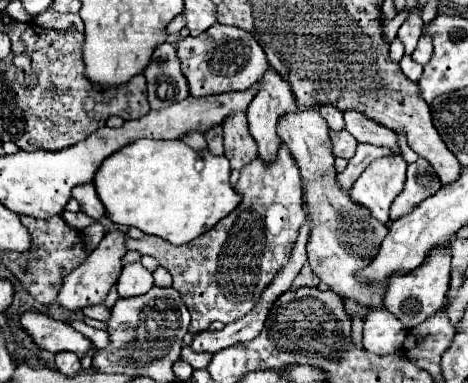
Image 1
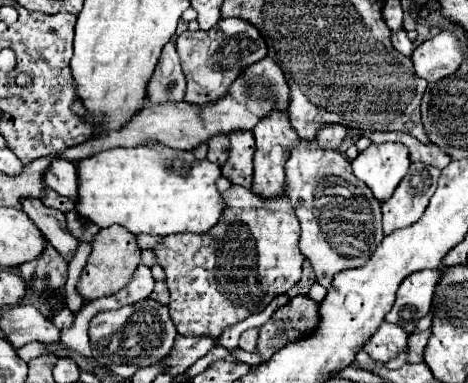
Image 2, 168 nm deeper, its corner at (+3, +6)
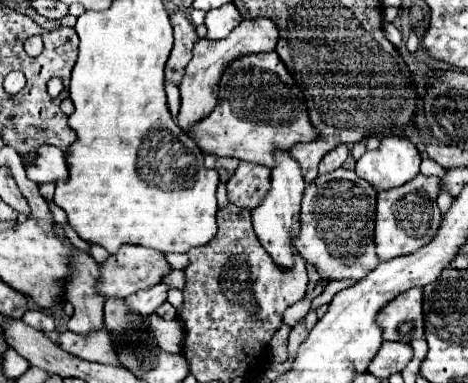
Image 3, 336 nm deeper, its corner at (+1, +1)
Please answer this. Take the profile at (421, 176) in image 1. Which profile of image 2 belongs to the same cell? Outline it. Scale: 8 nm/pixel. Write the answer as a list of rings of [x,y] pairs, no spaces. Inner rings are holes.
[[[413,162],[407,178],[403,178],[403,182],[397,186],[395,194],[383,202],[383,232],[389,234],[417,222],[437,188],[437,180],[437,168],[423,162]]]

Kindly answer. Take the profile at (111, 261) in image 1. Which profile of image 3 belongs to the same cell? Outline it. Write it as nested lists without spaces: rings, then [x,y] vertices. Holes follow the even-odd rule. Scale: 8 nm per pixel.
[[[123,245],[117,255],[111,255],[103,267],[101,267],[101,279],[97,283],[97,289],[101,295],[105,297],[129,297],[133,293],[137,293],[139,289],[149,289],[157,283],[161,283],[161,279],[171,271],[171,265],[167,263],[165,255],[155,251],[155,249],[147,249],[141,245]]]

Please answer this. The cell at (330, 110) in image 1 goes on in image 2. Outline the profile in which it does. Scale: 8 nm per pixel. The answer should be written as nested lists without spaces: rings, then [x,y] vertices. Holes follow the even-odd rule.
[[[323,124],[323,126],[319,128],[317,140],[319,140],[319,144],[321,144],[321,146],[337,150],[345,136],[347,136],[347,130],[345,130],[345,126],[343,126],[343,124]]]

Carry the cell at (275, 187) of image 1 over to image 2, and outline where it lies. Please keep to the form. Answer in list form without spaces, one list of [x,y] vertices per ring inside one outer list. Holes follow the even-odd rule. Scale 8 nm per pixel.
[[[231,186],[221,194],[225,200],[225,210],[221,220],[205,234],[173,234],[163,236],[161,242],[153,248],[157,262],[165,270],[167,286],[171,292],[169,312],[177,326],[177,332],[183,336],[215,336],[219,338],[221,330],[237,324],[249,314],[261,312],[277,294],[285,294],[301,278],[301,266],[305,256],[299,250],[299,220],[295,218],[295,208],[287,194],[273,198],[263,198],[253,192],[253,188]]]

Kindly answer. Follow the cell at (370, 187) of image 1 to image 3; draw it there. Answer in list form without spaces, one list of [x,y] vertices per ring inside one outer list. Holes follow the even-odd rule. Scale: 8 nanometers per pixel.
[[[387,135],[381,145],[367,151],[355,165],[355,173],[367,179],[377,191],[401,187],[419,175],[421,155],[407,137]]]

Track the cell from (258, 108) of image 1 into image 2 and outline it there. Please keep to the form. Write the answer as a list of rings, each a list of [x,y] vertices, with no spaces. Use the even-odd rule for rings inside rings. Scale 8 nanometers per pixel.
[[[275,110],[269,116],[261,118],[257,122],[257,126],[253,128],[253,136],[257,140],[257,150],[255,150],[255,158],[253,158],[253,188],[255,194],[263,194],[267,198],[277,196],[283,190],[285,184],[285,162],[289,158],[289,150],[293,144],[299,142],[299,136],[295,134],[291,122],[289,122],[289,114],[285,110]]]

